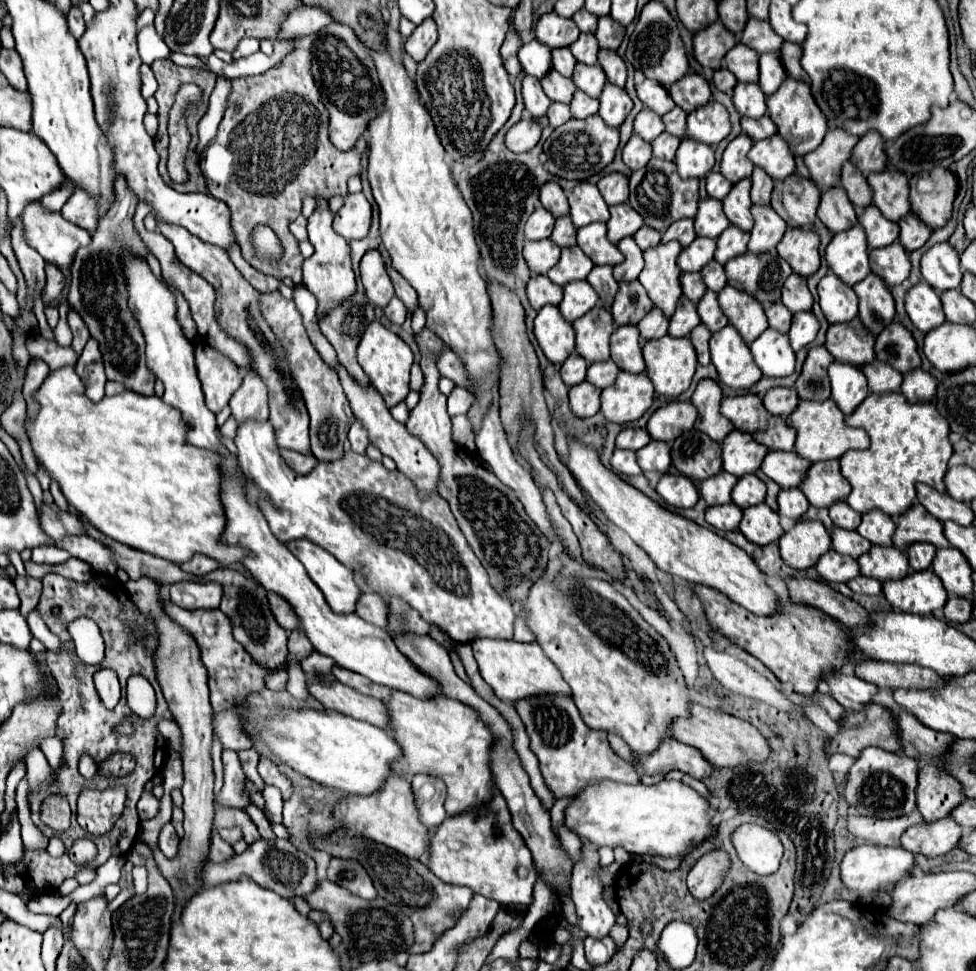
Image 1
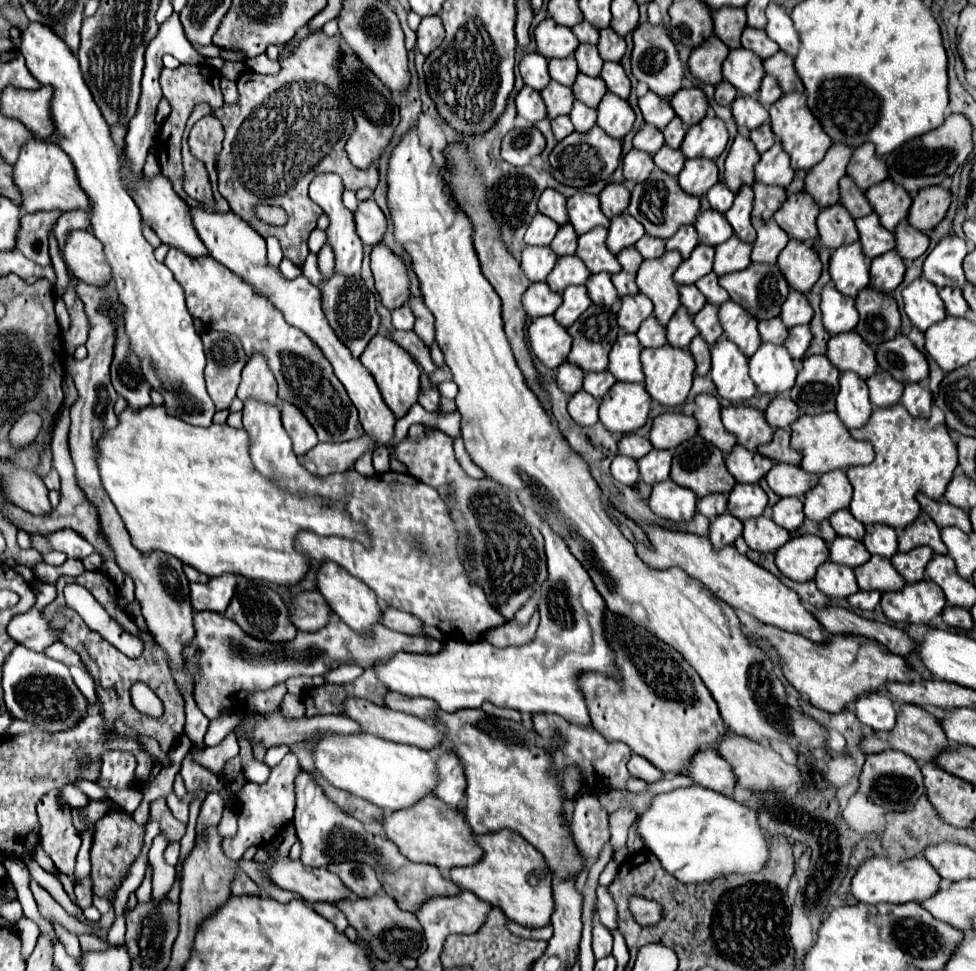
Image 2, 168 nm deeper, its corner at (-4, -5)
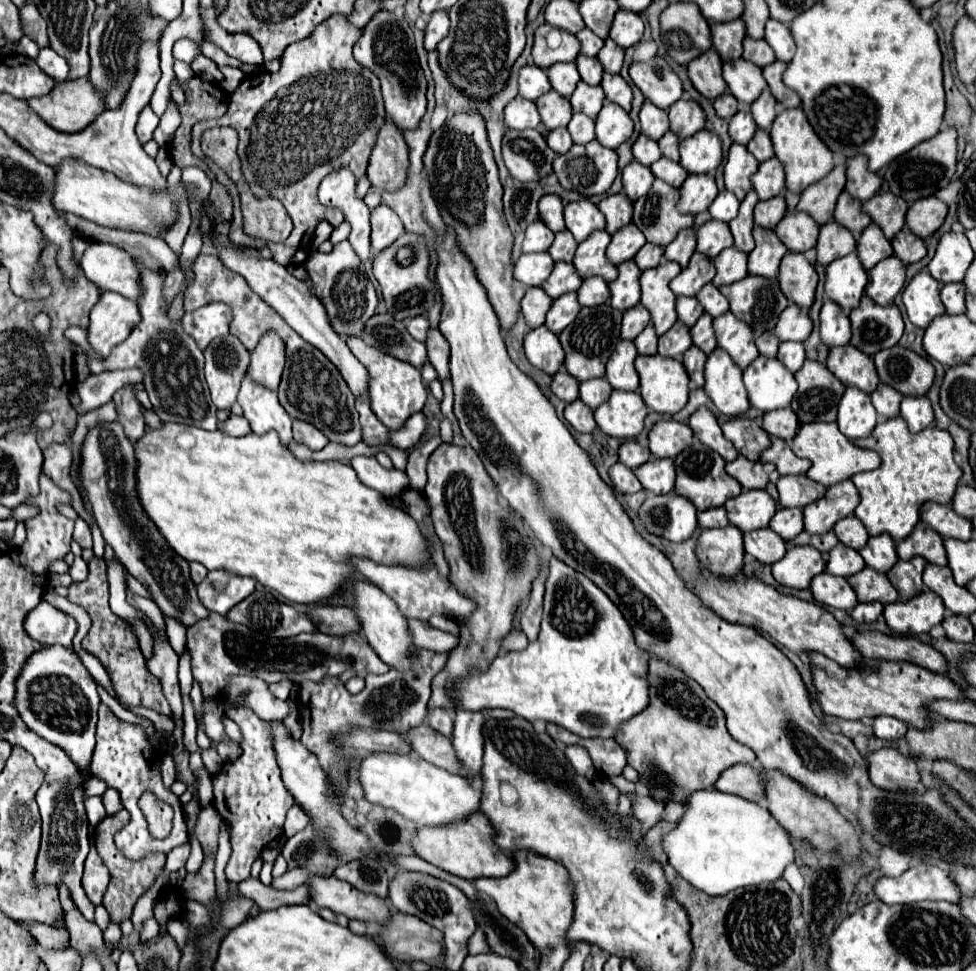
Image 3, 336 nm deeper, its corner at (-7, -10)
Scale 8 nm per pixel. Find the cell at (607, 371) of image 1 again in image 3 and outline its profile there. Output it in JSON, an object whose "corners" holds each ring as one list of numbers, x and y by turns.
{"corners":[[601,377,601,379,589,379,589,381,583,381,579,385,579,399,587,407,597,409,603,401,607,401,611,391,613,391,613,387,609,385,609,381,605,377]]}

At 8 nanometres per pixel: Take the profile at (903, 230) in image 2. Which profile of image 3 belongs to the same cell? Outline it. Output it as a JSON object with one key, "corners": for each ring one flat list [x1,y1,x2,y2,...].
{"corners":[[903,227,891,241,893,245,893,255,899,257,903,261,903,265,911,265,911,263,917,263,925,257,927,249,921,241,921,237,913,235,907,227]]}

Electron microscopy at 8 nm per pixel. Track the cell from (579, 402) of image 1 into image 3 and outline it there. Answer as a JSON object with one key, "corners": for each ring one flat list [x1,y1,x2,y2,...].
{"corners":[[577,399,565,407,565,419,579,433,591,433,597,427,595,419,593,419,593,411,581,399]]}

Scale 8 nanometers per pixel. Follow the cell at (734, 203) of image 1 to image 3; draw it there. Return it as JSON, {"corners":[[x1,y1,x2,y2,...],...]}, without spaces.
{"corners":[[749,191,745,201,739,207,739,215,729,223,731,227,731,235,735,241,735,247,743,253,749,253,753,249,753,237,751,237,751,229,753,229,753,209,757,205,757,193]]}

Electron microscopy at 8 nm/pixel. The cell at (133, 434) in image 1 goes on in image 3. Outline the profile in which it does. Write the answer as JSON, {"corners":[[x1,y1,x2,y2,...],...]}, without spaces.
{"corners":[[165,423,161,429,149,429,143,439,135,443,135,455,137,455,137,491,141,505,145,513,153,519,153,523,159,527,161,535,167,539,167,543,173,547,175,553,179,553,187,561,197,561,205,565,209,571,213,569,227,569,237,575,249,575,255,577,261,585,275,589,291,603,327,603,333,597,341,597,347,579,353,575,355,567,351,559,365,557,375,563,383,565,403,565,403,567,415,567,415,569,429,569,429,541,421,533,417,521,409,517,409,513,403,513,403,509,393,507,387,497,381,493,375,493,375,489,365,487,359,479,355,469,349,463,341,461,299,461,289,447,283,447,279,441,279,435,275,431,257,435,249,433,245,437,229,437,221,431,205,431,193,425,179,425,179,423]]}

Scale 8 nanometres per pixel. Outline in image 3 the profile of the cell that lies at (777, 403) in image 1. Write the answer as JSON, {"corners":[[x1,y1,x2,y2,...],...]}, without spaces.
{"corners":[[789,407,777,409,777,411,771,411,771,413,763,415,763,429,769,435,779,437,787,443,791,443,791,439,795,437,797,427,799,427,799,421,797,421,795,413]]}

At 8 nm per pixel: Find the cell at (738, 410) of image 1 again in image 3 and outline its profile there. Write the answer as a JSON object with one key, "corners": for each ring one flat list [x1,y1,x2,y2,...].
{"corners":[[729,419,723,427,723,437,729,439,737,453,749,461,759,461,759,455,771,445,769,435,753,419]]}

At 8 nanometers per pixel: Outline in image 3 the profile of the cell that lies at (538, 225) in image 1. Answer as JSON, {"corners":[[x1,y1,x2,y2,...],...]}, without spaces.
{"corners":[[535,221,527,227,525,239,523,239,523,253,537,253,537,251,547,251,549,245,553,243,553,231,547,229,543,221]]}

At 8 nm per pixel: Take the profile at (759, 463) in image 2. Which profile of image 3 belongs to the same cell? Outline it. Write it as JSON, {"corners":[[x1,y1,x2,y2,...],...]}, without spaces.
{"corners":[[739,455,735,461,727,463,727,473,735,477,743,489,765,489,769,483,769,473,775,469,769,463,759,461,747,461,743,455]]}

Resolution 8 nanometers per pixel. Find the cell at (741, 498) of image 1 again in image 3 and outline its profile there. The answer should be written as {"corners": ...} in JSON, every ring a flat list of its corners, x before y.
{"corners":[[741,491,725,503,727,519,743,533,763,529,777,511,775,501,767,491]]}

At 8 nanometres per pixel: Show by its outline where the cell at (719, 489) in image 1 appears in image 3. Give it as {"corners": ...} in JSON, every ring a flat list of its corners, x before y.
{"corners":[[723,507,701,511,701,513,697,515,697,519,699,519,701,529,713,529,713,527,725,527,725,525,729,525,727,513,725,513]]}

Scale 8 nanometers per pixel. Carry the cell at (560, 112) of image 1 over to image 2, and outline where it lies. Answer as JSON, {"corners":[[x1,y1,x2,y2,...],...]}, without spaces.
{"corners":[[558,116,556,120,552,120,552,132,554,132,556,140,562,140,568,134,572,134,574,132,574,126,572,126,570,116]]}

